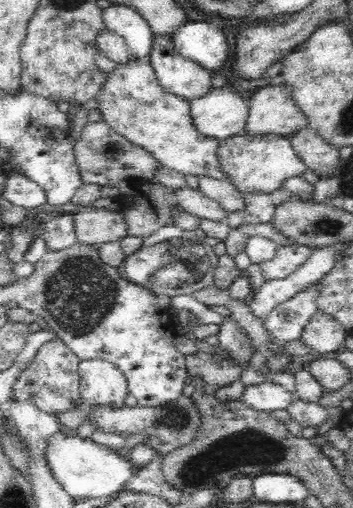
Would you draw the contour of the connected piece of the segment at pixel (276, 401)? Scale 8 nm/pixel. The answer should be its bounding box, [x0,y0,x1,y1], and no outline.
[239,382,296,412]

